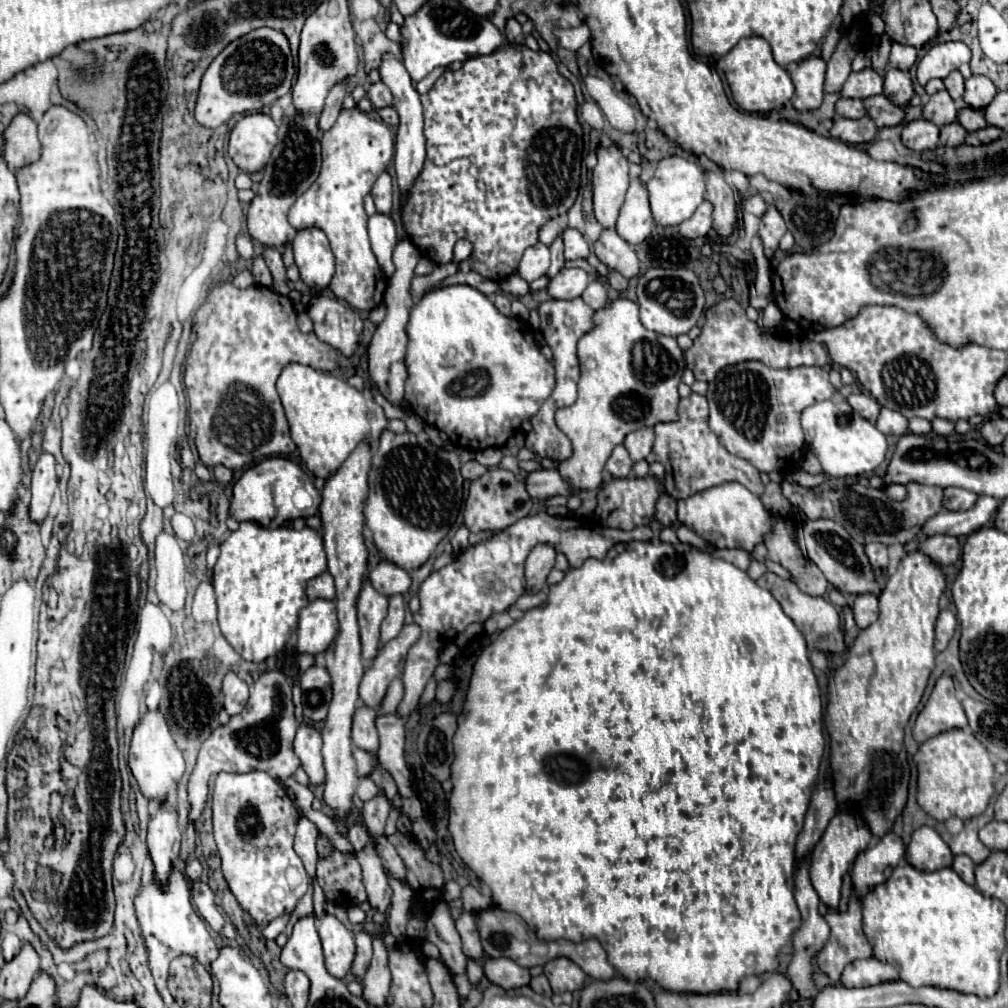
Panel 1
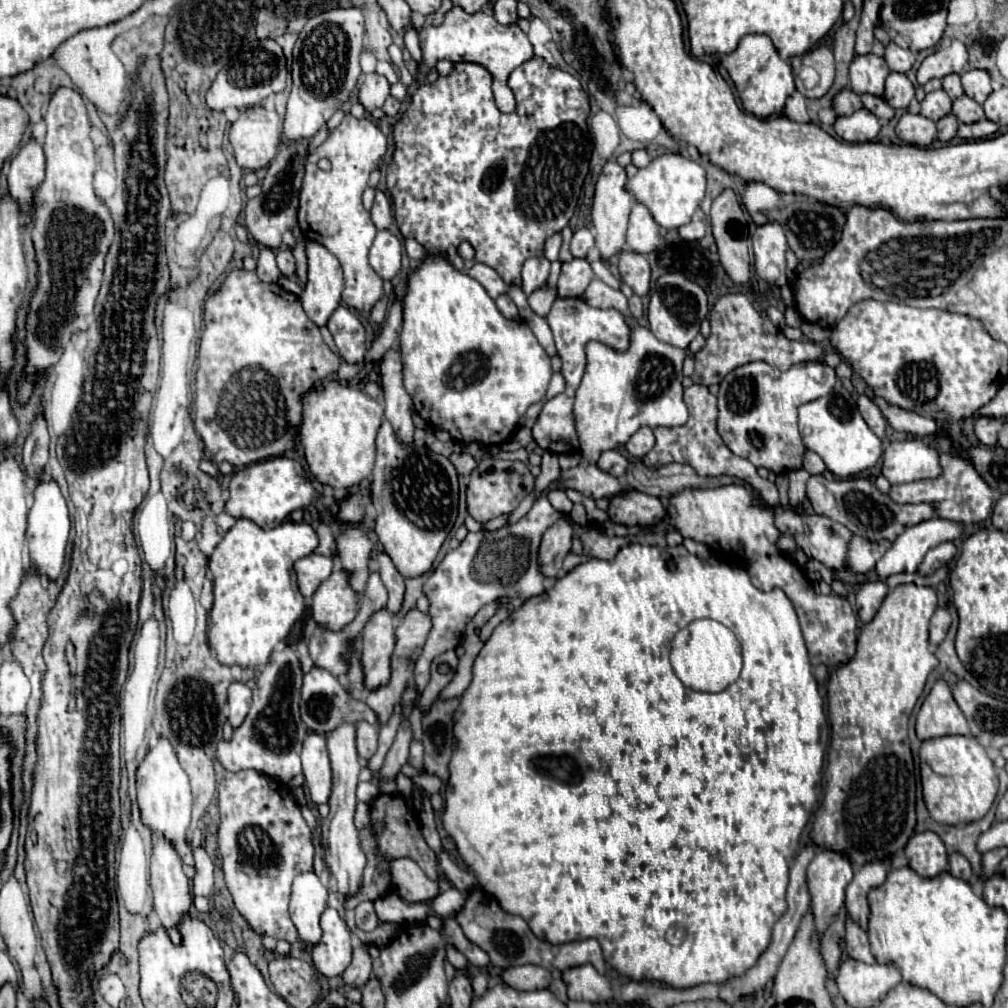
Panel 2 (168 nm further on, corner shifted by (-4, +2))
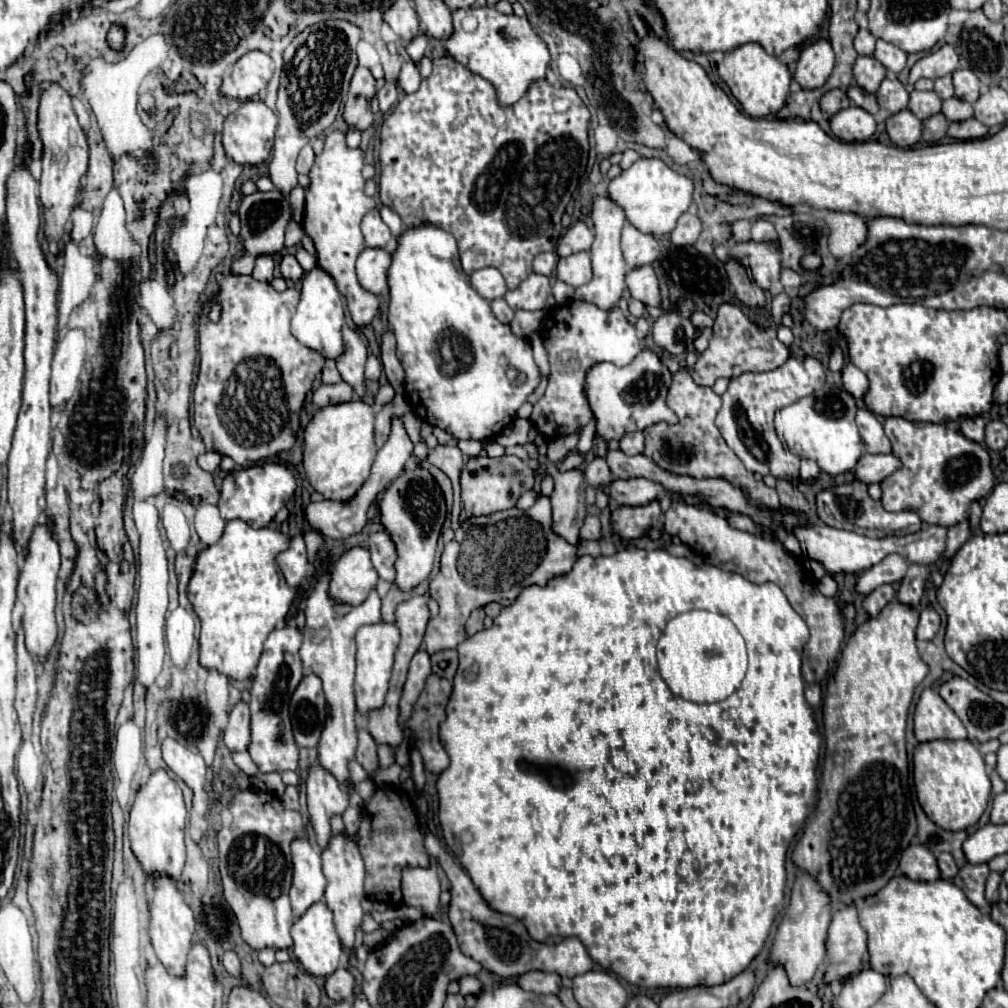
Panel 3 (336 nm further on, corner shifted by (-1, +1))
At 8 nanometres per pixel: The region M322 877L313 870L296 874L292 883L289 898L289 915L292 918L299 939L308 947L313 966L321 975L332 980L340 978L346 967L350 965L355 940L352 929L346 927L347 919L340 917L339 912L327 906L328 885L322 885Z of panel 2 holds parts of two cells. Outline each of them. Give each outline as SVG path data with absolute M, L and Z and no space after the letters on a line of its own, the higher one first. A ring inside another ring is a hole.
M313 870L296 874L292 883L292 890L289 898L289 915L292 918L299 939L309 947L320 941L322 928L320 927L320 916L326 910L328 901L328 885L322 885L322 877L316 875Z
M326 906L320 916L320 941L308 947L317 972L332 980L340 978L352 960L355 945L352 939L355 940L355 937L351 927L346 927L347 922L336 909Z

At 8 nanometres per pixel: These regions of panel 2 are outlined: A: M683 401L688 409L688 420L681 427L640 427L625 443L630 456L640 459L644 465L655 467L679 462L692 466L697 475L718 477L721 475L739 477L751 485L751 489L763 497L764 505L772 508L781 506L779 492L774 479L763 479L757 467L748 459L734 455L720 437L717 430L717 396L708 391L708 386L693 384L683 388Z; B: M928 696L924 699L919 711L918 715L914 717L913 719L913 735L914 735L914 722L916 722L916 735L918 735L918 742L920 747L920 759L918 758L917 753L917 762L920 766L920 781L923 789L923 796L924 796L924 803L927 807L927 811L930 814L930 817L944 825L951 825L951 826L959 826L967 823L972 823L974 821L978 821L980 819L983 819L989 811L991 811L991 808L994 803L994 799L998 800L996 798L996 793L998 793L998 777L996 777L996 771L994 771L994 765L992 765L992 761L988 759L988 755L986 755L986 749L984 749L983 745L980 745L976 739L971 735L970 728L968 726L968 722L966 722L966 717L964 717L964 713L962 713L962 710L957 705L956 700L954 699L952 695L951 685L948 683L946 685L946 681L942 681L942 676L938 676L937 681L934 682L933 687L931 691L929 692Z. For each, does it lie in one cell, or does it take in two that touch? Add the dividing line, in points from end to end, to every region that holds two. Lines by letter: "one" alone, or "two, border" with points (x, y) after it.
A: two, border (653, 430), (654, 444), (640, 459)
B: two, border (970, 735), (942, 735), (927, 738), (920, 742)

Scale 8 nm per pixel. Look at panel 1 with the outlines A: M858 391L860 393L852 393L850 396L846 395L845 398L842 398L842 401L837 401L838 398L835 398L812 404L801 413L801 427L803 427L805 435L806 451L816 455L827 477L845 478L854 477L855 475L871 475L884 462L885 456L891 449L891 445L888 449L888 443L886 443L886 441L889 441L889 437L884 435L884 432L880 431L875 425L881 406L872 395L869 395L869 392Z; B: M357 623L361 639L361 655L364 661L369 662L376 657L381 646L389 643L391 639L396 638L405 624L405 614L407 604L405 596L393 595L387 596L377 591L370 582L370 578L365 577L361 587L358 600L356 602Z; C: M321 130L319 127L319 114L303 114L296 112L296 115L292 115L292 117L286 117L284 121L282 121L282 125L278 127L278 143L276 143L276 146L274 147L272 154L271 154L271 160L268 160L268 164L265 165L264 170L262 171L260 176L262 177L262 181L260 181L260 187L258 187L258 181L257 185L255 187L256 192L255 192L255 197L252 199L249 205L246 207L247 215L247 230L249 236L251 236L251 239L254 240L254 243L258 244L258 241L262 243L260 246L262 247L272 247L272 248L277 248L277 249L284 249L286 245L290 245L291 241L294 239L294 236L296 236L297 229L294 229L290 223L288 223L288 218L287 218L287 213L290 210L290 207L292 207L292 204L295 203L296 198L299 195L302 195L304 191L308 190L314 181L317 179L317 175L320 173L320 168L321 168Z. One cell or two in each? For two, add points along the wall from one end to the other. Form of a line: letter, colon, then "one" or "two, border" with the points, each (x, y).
A: two, border (845, 397), (853, 410), (874, 424)
B: two, border (389, 596), (387, 612), (379, 627), (379, 643), (381, 645)
C: one

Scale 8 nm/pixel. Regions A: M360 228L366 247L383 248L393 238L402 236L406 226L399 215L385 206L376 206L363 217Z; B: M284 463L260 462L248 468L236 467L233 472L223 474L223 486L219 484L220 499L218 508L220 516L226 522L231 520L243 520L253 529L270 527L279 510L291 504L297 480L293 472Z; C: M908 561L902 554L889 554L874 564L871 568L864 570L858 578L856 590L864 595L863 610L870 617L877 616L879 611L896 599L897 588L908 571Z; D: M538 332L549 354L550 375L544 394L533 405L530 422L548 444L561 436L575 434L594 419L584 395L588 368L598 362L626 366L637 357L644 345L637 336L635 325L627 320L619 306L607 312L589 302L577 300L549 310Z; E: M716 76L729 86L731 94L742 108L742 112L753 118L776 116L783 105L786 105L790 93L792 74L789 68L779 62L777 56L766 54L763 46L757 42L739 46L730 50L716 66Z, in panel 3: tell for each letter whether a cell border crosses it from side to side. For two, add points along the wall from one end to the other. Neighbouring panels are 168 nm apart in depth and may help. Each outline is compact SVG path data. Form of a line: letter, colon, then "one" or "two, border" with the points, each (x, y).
A: two, border (379, 206), (380, 217), (386, 223), (393, 237)
B: one
C: two, border (894, 585), (883, 583), (864, 595)
D: one
E: one

